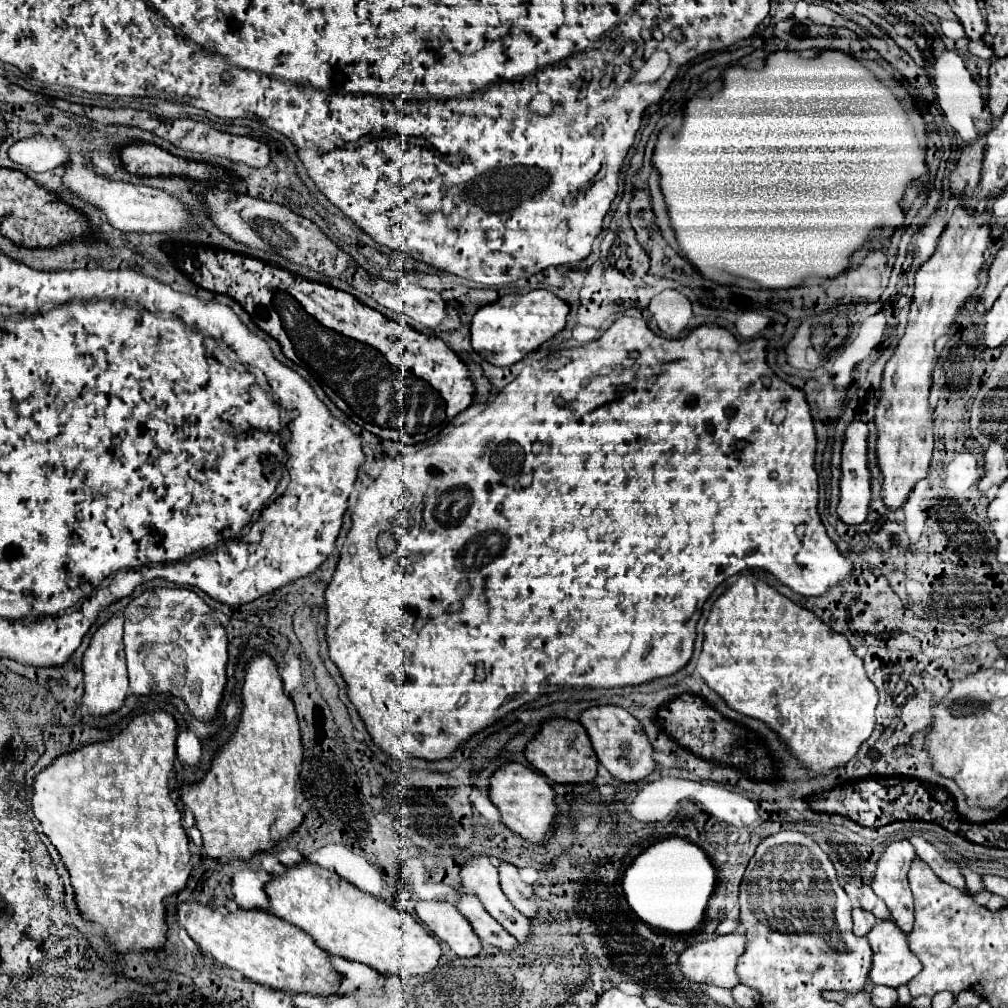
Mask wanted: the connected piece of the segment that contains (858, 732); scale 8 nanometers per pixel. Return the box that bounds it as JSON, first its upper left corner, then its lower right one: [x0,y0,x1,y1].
[697,575,877,771]

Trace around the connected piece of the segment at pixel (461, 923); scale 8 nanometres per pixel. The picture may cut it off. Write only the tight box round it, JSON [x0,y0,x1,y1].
[415,899,483,957]

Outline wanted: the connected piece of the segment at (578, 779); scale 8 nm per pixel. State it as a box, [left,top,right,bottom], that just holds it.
[525,717,597,783]

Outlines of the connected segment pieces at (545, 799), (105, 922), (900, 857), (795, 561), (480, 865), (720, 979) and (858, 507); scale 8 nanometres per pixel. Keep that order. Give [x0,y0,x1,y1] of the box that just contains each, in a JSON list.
[[489,761,557,843],[31,711,191,953],[871,841,915,931],[325,315,853,761],[459,855,529,943],[679,933,745,987],[839,421,871,525]]

